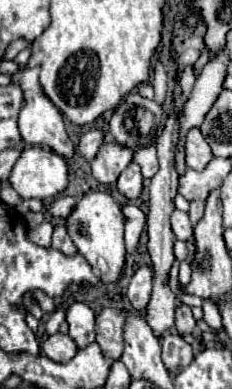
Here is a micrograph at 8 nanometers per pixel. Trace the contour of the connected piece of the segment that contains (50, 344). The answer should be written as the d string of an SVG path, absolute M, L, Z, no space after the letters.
M55 333L51 337L47 337L43 343L41 343L41 351L43 355L47 355L51 361L57 361L57 363L67 363L75 357L77 353L77 345L73 345L73 339L69 335L63 335L63 333Z

